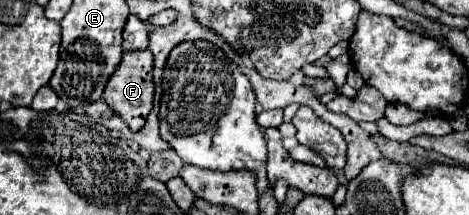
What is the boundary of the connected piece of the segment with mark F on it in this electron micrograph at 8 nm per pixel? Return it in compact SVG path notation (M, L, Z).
M149 50L141 52L125 52L121 64L117 66L117 72L109 78L103 100L113 108L113 112L127 122L131 132L137 132L143 128L151 108L153 108L153 94L155 94L155 84L153 84L153 54Z

